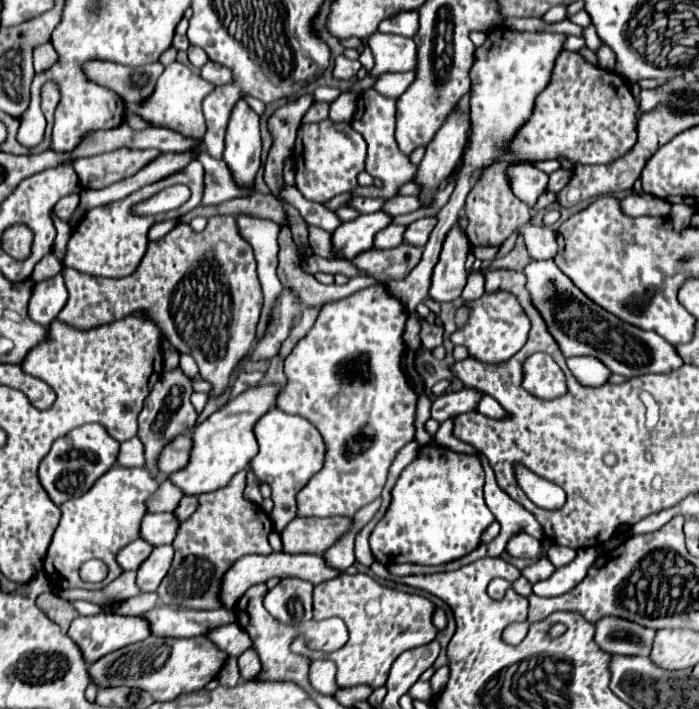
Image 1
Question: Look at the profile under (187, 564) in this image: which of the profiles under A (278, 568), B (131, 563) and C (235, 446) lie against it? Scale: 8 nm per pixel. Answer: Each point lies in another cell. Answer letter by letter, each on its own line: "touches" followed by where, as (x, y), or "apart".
A: touches (232, 565)
B: apart
C: touches (223, 485)

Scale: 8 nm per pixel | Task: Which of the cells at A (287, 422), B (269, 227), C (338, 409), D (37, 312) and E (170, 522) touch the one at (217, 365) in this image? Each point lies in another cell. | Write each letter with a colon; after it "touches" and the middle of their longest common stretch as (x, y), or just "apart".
A: apart
B: touches (255, 264)
C: apart
D: touches (67, 294)
E: apart

